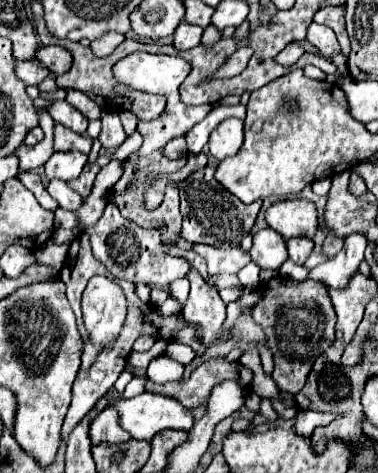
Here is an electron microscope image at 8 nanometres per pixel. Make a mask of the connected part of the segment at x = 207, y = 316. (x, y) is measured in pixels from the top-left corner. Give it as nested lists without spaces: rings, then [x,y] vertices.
[[[190,270],[186,278],[190,282],[186,320],[188,324],[200,326],[200,342],[208,348],[216,346],[222,340],[228,340],[230,336],[222,336],[218,340],[218,332],[226,320],[226,304],[222,302],[218,292],[214,292],[214,286],[208,286],[196,270]]]

